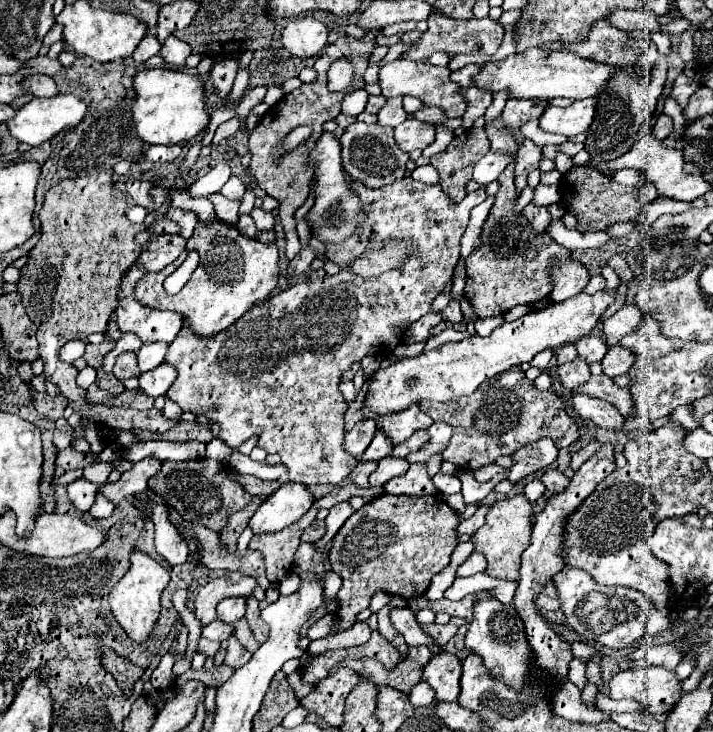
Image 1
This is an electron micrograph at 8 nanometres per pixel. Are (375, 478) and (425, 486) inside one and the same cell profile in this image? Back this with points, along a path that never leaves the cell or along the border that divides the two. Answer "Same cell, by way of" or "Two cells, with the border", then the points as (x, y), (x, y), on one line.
Two cells, with the border (382, 486), (385, 485), (387, 481), (390, 481), (393, 477), (403, 475), (403, 473), (406, 473), (410, 465)

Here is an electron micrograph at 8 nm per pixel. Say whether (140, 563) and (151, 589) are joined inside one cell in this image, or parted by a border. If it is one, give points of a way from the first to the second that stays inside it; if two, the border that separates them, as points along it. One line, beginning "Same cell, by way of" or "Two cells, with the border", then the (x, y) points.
Same cell, by way of (153, 573)

